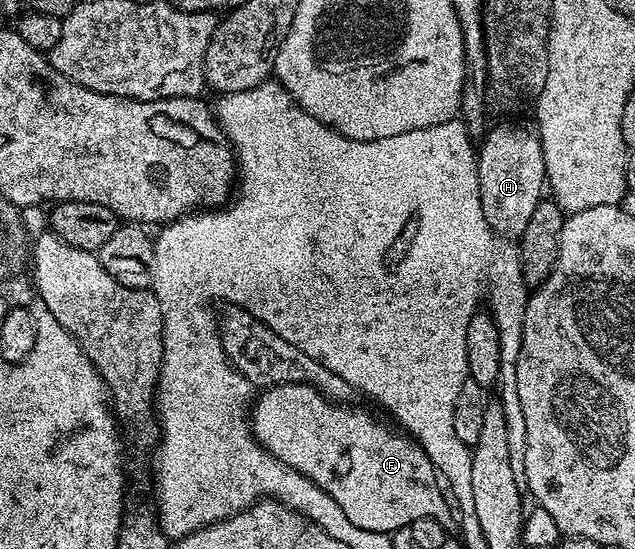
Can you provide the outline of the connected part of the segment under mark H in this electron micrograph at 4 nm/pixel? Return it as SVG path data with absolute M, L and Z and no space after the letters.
M505 120L502 126L492 127L476 151L483 216L494 234L506 240L521 239L535 208L543 201L541 193L547 190L541 133L536 125L521 121L525 120Z

